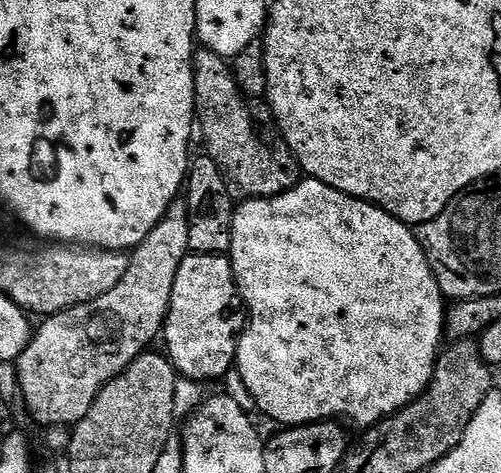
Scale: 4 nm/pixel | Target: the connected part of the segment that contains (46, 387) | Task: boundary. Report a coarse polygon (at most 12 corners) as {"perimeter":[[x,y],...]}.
{"perimeter":[[175,199],[108,295],[18,356],[41,427],[73,427],[159,340],[190,253]]}

